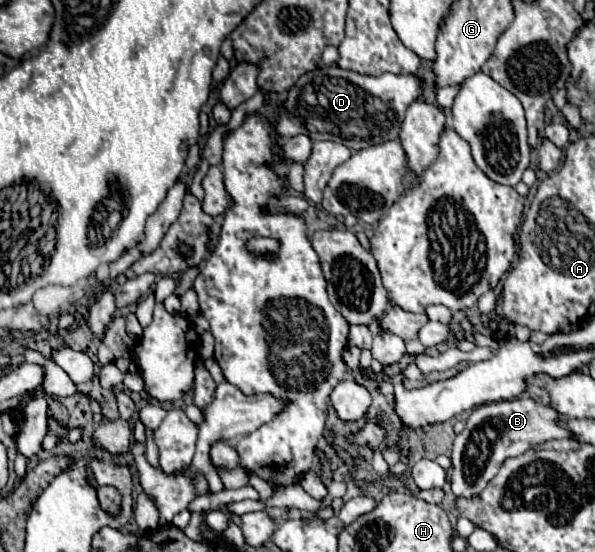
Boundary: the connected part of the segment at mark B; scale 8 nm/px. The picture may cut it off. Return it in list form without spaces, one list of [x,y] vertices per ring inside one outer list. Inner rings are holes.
[[[531,398],[501,400],[477,406],[465,424],[465,430],[457,434],[453,442],[451,490],[457,498],[475,498],[499,472],[505,458],[519,456],[545,440],[569,436],[571,434],[567,430],[561,430],[561,426],[557,426],[557,412],[551,406],[537,404]]]

